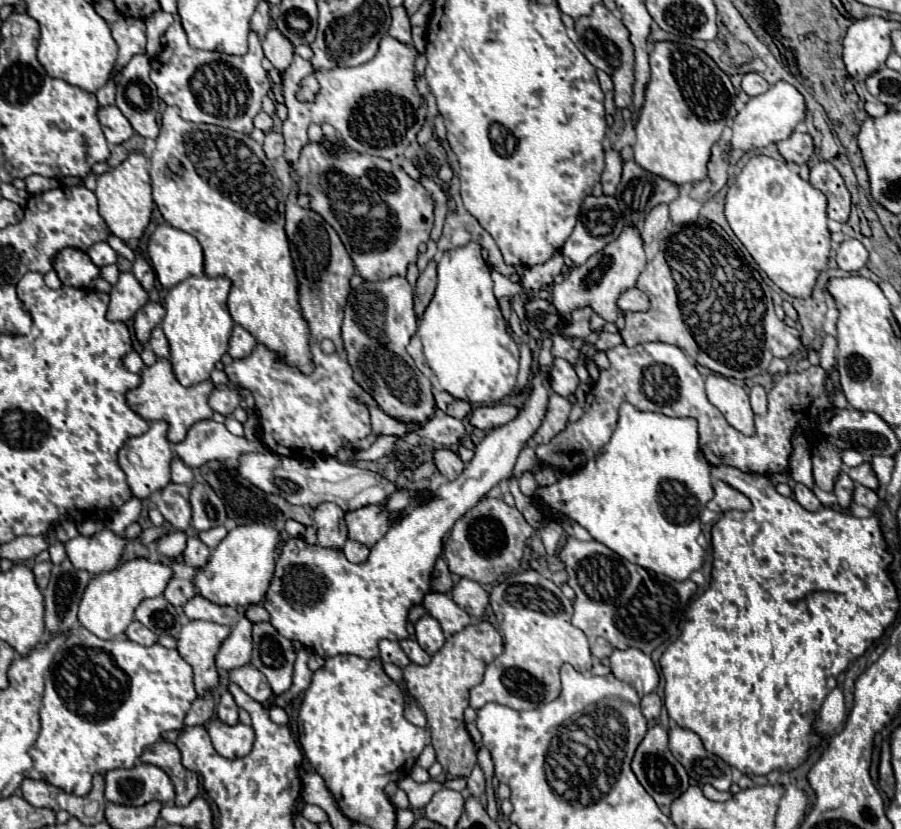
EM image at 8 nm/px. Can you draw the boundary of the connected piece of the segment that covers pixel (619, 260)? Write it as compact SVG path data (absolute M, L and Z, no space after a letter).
M627 226L619 234L619 238L607 244L607 248L603 248L603 252L597 252L595 256L591 256L587 264L575 266L563 282L553 286L551 304L557 308L559 314L569 314L571 310L579 306L591 306L593 312L603 316L607 322L615 322L617 320L617 304L615 304L617 296L623 290L635 286L635 280L643 272L643 268L645 268L645 250L643 250L641 234L637 226Z

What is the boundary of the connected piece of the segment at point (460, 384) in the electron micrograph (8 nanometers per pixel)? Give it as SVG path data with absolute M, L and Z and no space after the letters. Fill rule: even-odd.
M469 242L463 248L453 248L443 254L437 264L437 290L433 300L429 302L425 314L419 320L419 328L411 338L407 352L415 360L417 368L431 380L435 390L445 390L459 400L467 400L471 404L491 404L509 396L517 384L517 368L519 368L519 346L507 334L505 320L501 308L493 296L493 280L489 276L489 268L481 256L481 246Z

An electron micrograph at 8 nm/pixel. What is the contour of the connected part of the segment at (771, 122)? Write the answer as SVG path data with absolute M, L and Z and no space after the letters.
M777 82L773 84L765 94L753 96L749 98L749 102L743 106L743 110L737 112L735 120L733 120L733 136L729 142L729 156L733 158L735 150L757 150L757 148L765 148L773 142L785 140L787 136L791 136L793 128L805 118L805 100L803 96L787 82Z

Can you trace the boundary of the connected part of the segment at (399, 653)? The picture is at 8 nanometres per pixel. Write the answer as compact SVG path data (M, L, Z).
M381 640L379 642L379 650L381 650L381 660L383 662L389 662L389 664L395 664L399 668L405 668L411 660L407 658L407 654L401 650L399 642L391 642L391 640Z

